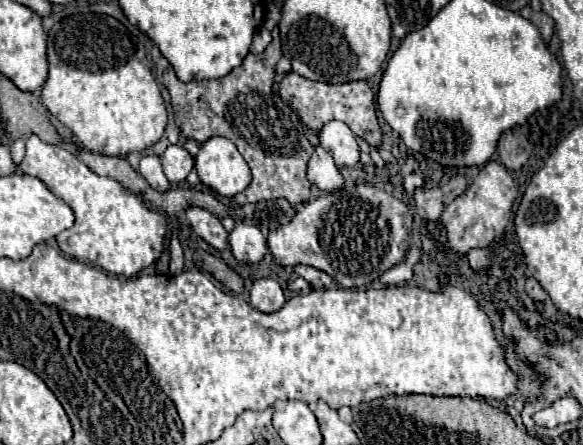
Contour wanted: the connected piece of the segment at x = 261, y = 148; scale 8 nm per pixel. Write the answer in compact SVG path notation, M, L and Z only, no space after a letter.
M274 28L270 46L262 54L248 54L244 64L234 68L224 78L192 80L184 84L176 78L170 62L164 56L156 60L156 76L170 92L172 110L182 136L196 142L206 142L212 136L226 136L236 144L248 162L252 182L244 192L230 198L230 202L236 206L274 198L286 198L292 206L310 200L312 184L306 178L306 164L314 152L314 146L308 142L304 124L298 120L296 112L272 92L274 66L280 58L280 36L278 28Z

